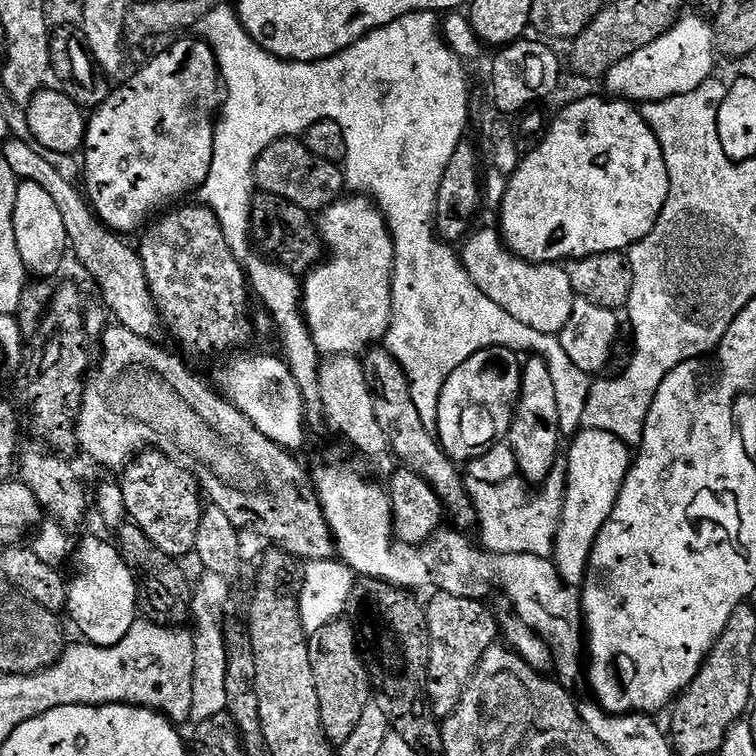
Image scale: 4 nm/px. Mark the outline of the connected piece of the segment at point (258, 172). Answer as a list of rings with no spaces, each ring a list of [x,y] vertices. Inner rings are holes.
[[[300,138],[279,140],[266,146],[266,150],[262,150],[262,154],[256,160],[252,179],[259,191],[269,192],[290,201],[291,204],[297,204],[310,214],[319,213],[327,208],[341,197],[343,192],[340,191],[345,191],[346,188],[343,171],[337,165],[310,154],[310,150]]]

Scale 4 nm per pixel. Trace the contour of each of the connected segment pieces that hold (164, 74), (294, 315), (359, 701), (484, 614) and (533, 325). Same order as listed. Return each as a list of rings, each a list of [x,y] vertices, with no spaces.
[[[188,38],[172,42],[177,44],[158,53],[121,88],[113,92],[111,89],[103,97],[100,107],[87,117],[82,152],[84,180],[88,183],[86,196],[99,221],[111,230],[138,227],[147,216],[155,217],[161,210],[180,202],[175,200],[191,192],[193,195],[208,177],[216,133],[212,99],[215,96],[217,99],[222,92],[220,68],[216,65],[216,55],[211,46],[203,38],[184,39]]]
[[[250,256],[244,262],[245,277],[251,293],[262,302],[268,310],[273,322],[278,328],[280,344],[282,346],[282,359],[288,364],[290,374],[301,388],[305,401],[319,401],[318,378],[322,357],[314,346],[312,335],[309,333],[308,324],[302,313],[302,284],[299,277],[276,262],[269,262],[265,257],[255,258]]]
[[[348,618],[322,626],[308,637],[310,670],[314,670],[314,686],[318,690],[318,706],[322,714],[324,733],[333,745],[344,744],[361,721],[366,706],[374,696],[374,684],[358,643],[358,628]]]
[[[436,592],[433,597],[426,604],[430,658],[424,686],[432,712],[438,718],[446,718],[459,706],[462,694],[468,689],[468,683],[486,650],[497,643],[498,620],[479,599],[467,600],[465,596],[451,596],[445,592]]]
[[[495,227],[475,232],[462,244],[462,263],[474,286],[478,286],[478,290],[482,290],[490,302],[502,306],[506,314],[530,326],[530,330],[538,330],[542,334],[559,334],[570,318],[574,301],[567,271],[560,264],[532,264],[514,255]]]

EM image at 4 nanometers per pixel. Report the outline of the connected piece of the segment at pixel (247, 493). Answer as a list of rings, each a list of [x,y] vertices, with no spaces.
[[[306,466],[300,469],[300,480],[244,488],[244,525],[240,530],[255,533],[263,541],[274,543],[272,545],[297,559],[330,560],[337,555],[332,532],[324,518],[315,485]]]

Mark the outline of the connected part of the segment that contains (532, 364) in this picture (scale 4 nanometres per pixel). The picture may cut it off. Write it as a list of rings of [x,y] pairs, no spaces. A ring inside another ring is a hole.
[[[529,355],[520,369],[520,398],[512,413],[510,443],[520,467],[519,475],[525,481],[543,482],[552,473],[562,452],[562,437],[558,427],[558,394],[550,382],[550,374],[539,356]],[[528,360],[528,361],[527,361]]]

